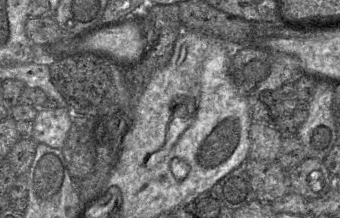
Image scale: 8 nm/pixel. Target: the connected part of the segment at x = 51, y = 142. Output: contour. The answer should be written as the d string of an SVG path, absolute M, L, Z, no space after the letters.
M67 107L39 110L33 120L32 139L49 147L62 149L71 127Z

